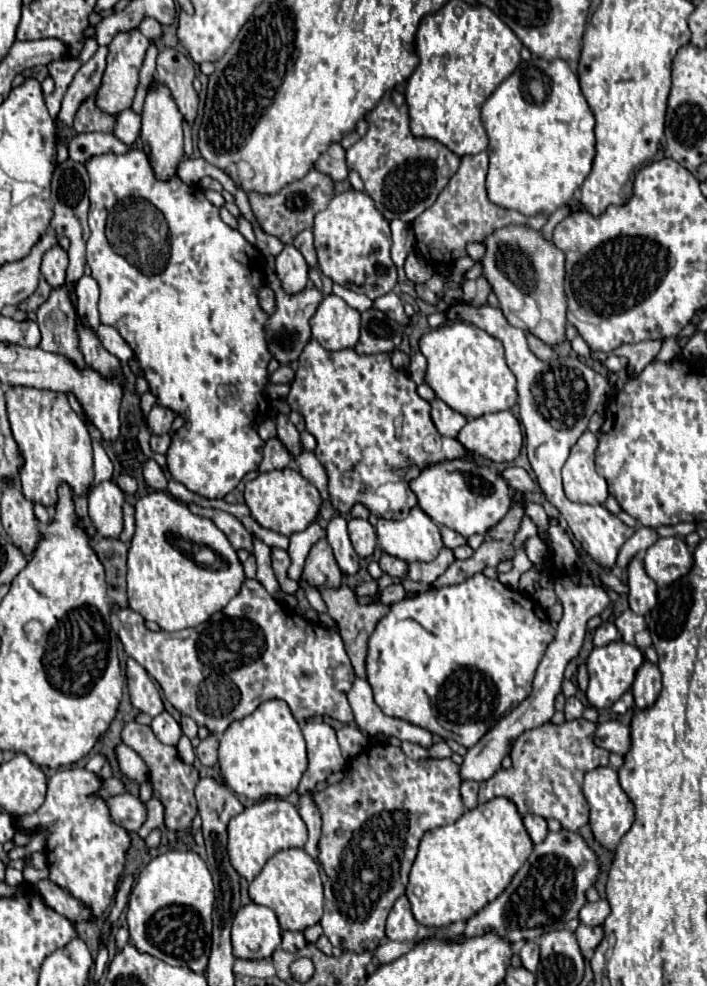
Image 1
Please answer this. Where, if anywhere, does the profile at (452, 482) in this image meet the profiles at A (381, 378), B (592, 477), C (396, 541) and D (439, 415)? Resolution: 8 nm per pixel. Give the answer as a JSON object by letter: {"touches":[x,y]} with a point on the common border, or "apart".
{"A":{"touches":[432,465]},"B":"apart","C":{"touches":[428,515]},"D":"apart"}

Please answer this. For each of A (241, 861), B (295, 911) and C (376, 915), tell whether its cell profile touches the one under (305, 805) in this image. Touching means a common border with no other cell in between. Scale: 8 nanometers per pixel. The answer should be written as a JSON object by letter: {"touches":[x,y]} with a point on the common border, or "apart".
{"A":{"touches":[303,823]},"B":{"touches":[308,853]},"C":{"touches":[320,825]}}

